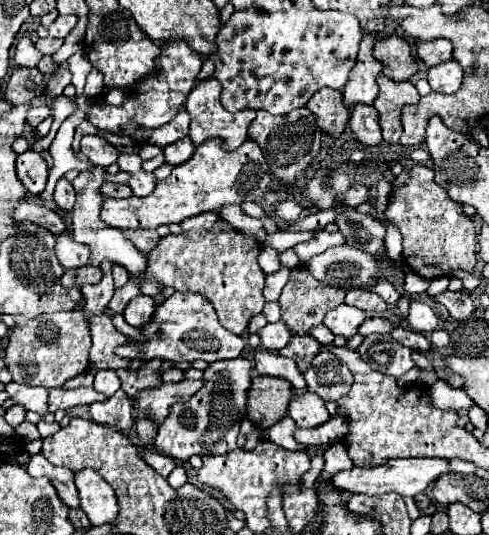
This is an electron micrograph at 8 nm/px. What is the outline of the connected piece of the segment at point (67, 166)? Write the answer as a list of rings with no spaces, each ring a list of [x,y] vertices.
[[[78,110],[76,114],[72,114],[72,116],[68,116],[68,118],[62,122],[62,126],[60,126],[60,130],[58,130],[58,134],[56,134],[52,146],[50,146],[52,168],[49,170],[46,188],[44,188],[44,192],[40,194],[40,198],[46,200],[46,202],[52,200],[52,194],[54,194],[58,178],[64,176],[68,170],[78,168],[78,170],[84,171],[94,167],[90,161],[80,162],[80,160],[74,156],[74,150],[72,150],[72,140],[74,140],[76,126],[82,124],[82,122],[84,122],[84,114],[80,114],[80,110]]]

